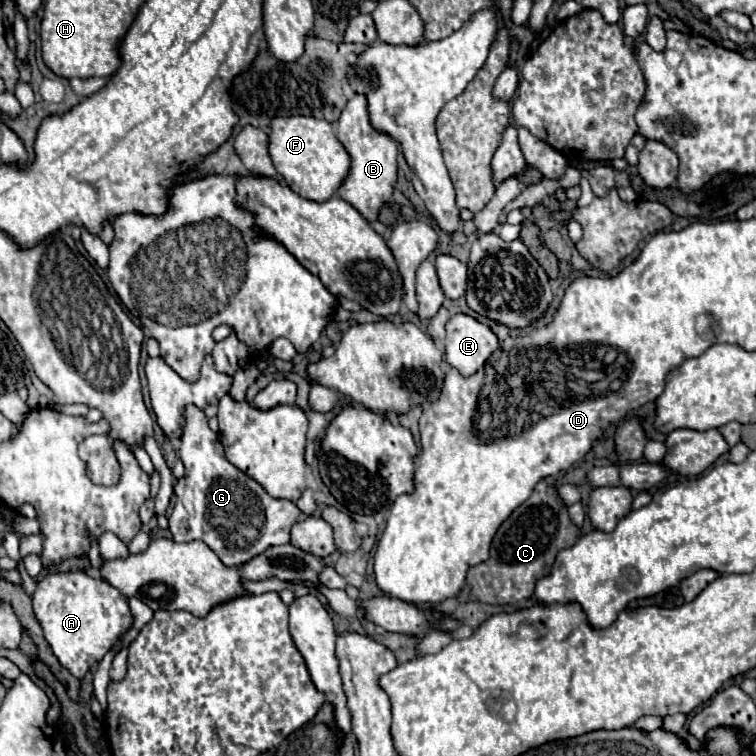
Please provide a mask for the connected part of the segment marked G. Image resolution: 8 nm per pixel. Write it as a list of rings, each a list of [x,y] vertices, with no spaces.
[[[187,407],[187,423],[181,435],[179,457],[185,465],[185,477],[177,481],[175,507],[169,515],[169,531],[173,531],[175,543],[203,541],[227,567],[241,567],[249,559],[261,555],[273,545],[289,543],[289,529],[293,523],[303,521],[303,515],[295,503],[287,499],[273,499],[267,491],[235,465],[225,459],[225,449],[219,443],[217,433],[207,427],[203,411]]]

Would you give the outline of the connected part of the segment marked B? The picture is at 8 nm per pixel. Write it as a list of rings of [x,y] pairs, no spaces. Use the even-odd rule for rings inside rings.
[[[355,93],[353,99],[345,105],[337,121],[337,139],[343,143],[351,155],[351,171],[343,185],[339,187],[339,197],[351,203],[367,221],[375,221],[379,209],[391,199],[393,187],[397,181],[397,141],[381,131],[377,131],[369,121],[367,99],[361,93]]]

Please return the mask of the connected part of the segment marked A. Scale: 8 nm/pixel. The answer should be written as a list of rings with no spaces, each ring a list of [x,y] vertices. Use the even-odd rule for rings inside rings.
[[[83,571],[45,575],[37,583],[37,591],[33,593],[33,611],[35,611],[37,621],[43,627],[43,635],[47,639],[53,655],[57,657],[61,667],[65,667],[77,679],[83,679],[83,675],[89,671],[89,667],[95,661],[101,661],[103,655],[111,649],[111,645],[117,641],[117,637],[127,633],[127,629],[133,623],[133,617],[131,617],[131,611],[127,605],[127,597],[121,595],[115,587],[111,587],[107,581],[93,579],[93,577],[85,575]]]

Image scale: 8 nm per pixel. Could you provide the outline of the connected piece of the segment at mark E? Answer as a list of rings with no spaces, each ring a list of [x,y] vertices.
[[[455,315],[447,323],[445,361],[469,377],[483,367],[489,355],[499,347],[489,327],[469,315]]]

